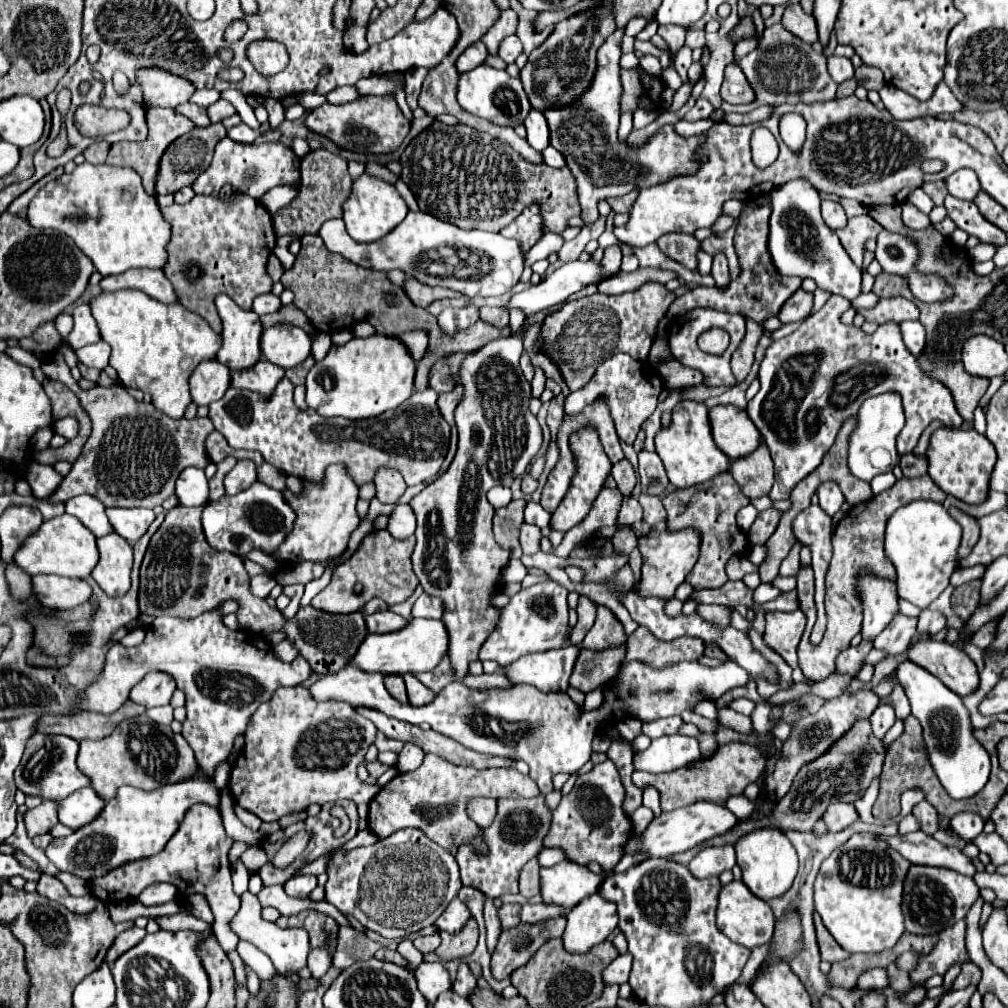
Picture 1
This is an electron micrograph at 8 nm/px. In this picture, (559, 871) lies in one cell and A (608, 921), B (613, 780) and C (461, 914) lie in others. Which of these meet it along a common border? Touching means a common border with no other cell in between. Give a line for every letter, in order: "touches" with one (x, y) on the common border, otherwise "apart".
A: touches (583, 899)
B: touches (576, 862)
C: apart

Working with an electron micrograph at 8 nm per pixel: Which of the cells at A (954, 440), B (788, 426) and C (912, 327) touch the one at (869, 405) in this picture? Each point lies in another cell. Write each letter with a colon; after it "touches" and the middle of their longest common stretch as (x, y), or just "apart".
A: apart
B: touches (902, 409)
C: apart

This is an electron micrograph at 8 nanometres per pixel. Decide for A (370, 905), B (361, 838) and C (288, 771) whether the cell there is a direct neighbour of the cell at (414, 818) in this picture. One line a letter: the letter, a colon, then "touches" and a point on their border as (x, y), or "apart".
A: touches (422, 831)
B: touches (373, 833)
C: touches (374, 796)

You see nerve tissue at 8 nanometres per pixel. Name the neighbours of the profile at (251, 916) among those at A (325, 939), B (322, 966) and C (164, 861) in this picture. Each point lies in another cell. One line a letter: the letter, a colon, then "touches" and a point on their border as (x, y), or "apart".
A: touches (296, 927)
B: touches (306, 958)
C: touches (232, 918)

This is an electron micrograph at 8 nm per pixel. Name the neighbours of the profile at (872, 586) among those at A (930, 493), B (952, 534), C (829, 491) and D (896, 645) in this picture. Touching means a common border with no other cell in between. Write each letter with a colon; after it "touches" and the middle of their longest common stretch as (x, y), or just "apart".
A: touches (858, 591)
B: touches (896, 590)
C: apart
D: touches (886, 626)

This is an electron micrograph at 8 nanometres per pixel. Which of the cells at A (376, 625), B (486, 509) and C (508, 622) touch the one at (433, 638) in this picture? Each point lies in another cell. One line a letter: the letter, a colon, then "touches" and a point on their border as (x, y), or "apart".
A: touches (389, 632)
B: touches (447, 634)
C: apart

